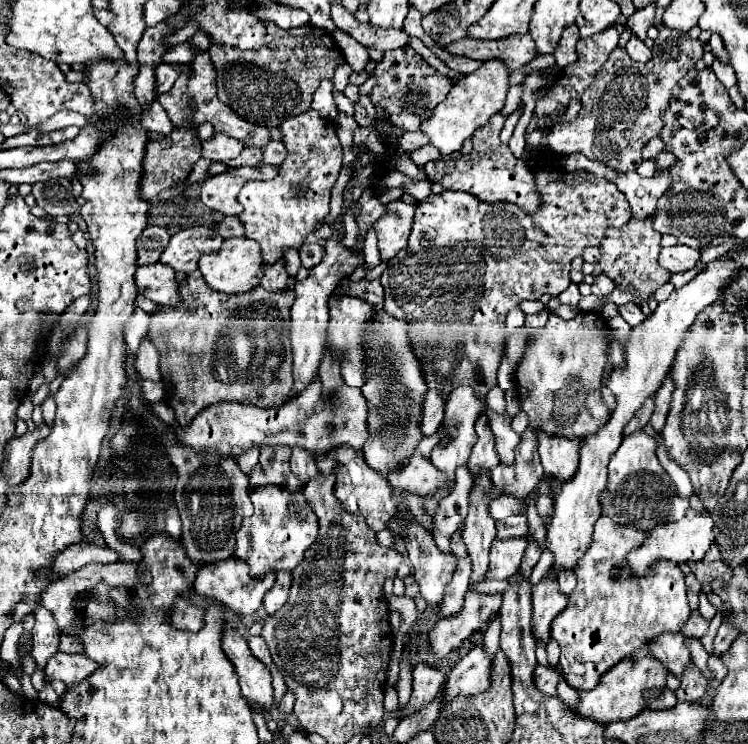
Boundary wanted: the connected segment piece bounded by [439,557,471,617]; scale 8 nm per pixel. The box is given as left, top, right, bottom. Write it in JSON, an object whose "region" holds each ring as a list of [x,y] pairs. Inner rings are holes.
{"region":[[[463,557],[463,559],[459,559],[455,575],[453,575],[451,583],[447,585],[445,597],[439,605],[439,615],[441,617],[451,617],[453,613],[459,613],[459,609],[463,607],[463,597],[467,593],[469,579],[471,579],[471,559]]]}

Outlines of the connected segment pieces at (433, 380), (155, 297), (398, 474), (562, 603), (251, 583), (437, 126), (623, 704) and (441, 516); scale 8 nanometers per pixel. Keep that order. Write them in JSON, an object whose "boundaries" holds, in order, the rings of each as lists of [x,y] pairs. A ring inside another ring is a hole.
{"boundaries":[[[[537,151],[535,161],[539,161],[539,163],[533,165],[533,173],[535,173],[535,179],[537,179],[537,185],[539,185],[539,193],[543,193],[543,209],[539,213],[527,215],[517,205],[507,205],[507,203],[483,203],[475,195],[463,193],[463,191],[443,191],[441,195],[431,195],[425,201],[421,201],[417,211],[415,211],[415,221],[413,221],[413,227],[411,227],[409,247],[407,247],[409,257],[393,257],[387,263],[387,269],[381,275],[381,285],[385,289],[383,311],[389,313],[395,319],[401,319],[401,321],[407,321],[407,323],[427,323],[429,325],[425,335],[427,337],[433,335],[433,337],[429,337],[433,341],[411,341],[411,345],[413,345],[415,357],[421,363],[421,371],[423,371],[427,387],[437,389],[443,399],[447,399],[447,395],[453,389],[457,389],[461,385],[469,385],[479,393],[479,399],[485,403],[485,397],[487,397],[489,389],[493,389],[497,385],[497,375],[495,373],[499,369],[499,361],[501,361],[501,355],[505,351],[505,345],[503,345],[503,341],[505,341],[505,317],[507,317],[509,309],[519,307],[519,303],[525,301],[525,299],[539,299],[543,293],[559,297],[569,287],[569,265],[571,265],[571,261],[575,257],[581,257],[587,247],[601,247],[601,241],[607,237],[609,227],[619,229],[631,219],[631,207],[627,205],[627,197],[625,197],[625,193],[621,193],[615,187],[615,183],[611,183],[607,179],[601,179],[601,177],[595,177],[595,175],[589,175],[589,179],[585,183],[569,187],[569,185],[563,183],[563,179],[561,179],[563,171],[557,167],[557,159],[551,153]]],[[[153,263],[137,267],[135,283],[141,295],[159,305],[175,307],[179,303],[179,283],[175,279],[175,271],[169,265]]],[[[415,451],[405,465],[395,467],[387,473],[387,481],[397,491],[411,491],[411,493],[431,493],[435,485],[443,485],[443,473],[437,471],[429,459],[425,459],[419,451]]],[[[543,579],[533,587],[533,617],[531,627],[533,635],[541,645],[547,645],[551,639],[553,619],[567,607],[567,597],[559,591],[557,581]]],[[[227,557],[223,561],[215,561],[215,563],[207,563],[199,573],[197,573],[197,579],[193,583],[193,589],[203,595],[203,597],[211,597],[211,599],[217,599],[221,603],[225,603],[227,607],[231,607],[235,613],[239,615],[251,615],[255,613],[261,603],[263,603],[263,595],[265,591],[271,589],[271,585],[275,583],[275,571],[269,573],[263,577],[263,579],[251,579],[249,575],[249,569],[247,565],[237,559],[237,557]]],[[[501,61],[481,63],[481,67],[477,71],[473,71],[471,75],[465,75],[463,79],[459,79],[453,85],[453,89],[449,91],[445,101],[441,101],[433,109],[431,117],[421,123],[419,131],[423,135],[427,135],[429,145],[435,145],[443,155],[459,151],[463,141],[467,137],[471,137],[471,133],[479,125],[485,125],[487,117],[491,117],[491,113],[497,113],[499,109],[503,109],[505,95],[507,95],[507,89],[509,89],[507,79],[509,79],[509,71],[505,69],[505,65]]],[[[639,649],[633,653],[635,663],[631,663],[629,659],[619,661],[617,665],[613,665],[609,671],[605,671],[599,679],[599,683],[591,689],[591,691],[577,691],[579,693],[579,703],[573,709],[573,713],[581,719],[591,719],[595,723],[611,723],[611,721],[625,721],[635,717],[635,713],[639,713],[645,707],[645,699],[643,699],[643,691],[645,689],[663,689],[665,687],[665,675],[667,669],[663,669],[663,665],[659,665],[659,661],[655,661],[649,655],[649,649]]],[[[467,467],[457,471],[457,483],[447,501],[441,501],[437,515],[433,519],[433,539],[443,553],[451,553],[451,535],[459,529],[463,519],[467,517],[469,505],[469,489],[473,487],[473,477]]]]}

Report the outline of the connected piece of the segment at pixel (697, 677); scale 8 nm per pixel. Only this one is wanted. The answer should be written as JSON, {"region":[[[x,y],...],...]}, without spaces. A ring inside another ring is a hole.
{"region":[[[689,663],[683,671],[681,685],[677,687],[675,695],[679,701],[699,701],[707,691],[707,683],[709,681],[705,679],[705,675],[693,663]]]}

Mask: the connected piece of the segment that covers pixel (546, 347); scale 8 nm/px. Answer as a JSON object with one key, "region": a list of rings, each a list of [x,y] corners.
{"region":[[[581,311],[571,321],[565,321],[557,315],[549,315],[549,321],[541,329],[541,333],[529,339],[515,373],[521,409],[527,413],[531,427],[563,437],[585,437],[597,433],[597,429],[601,429],[609,421],[611,413],[601,397],[601,375],[607,361],[609,341],[611,341],[609,327],[601,319],[601,315]]]}

